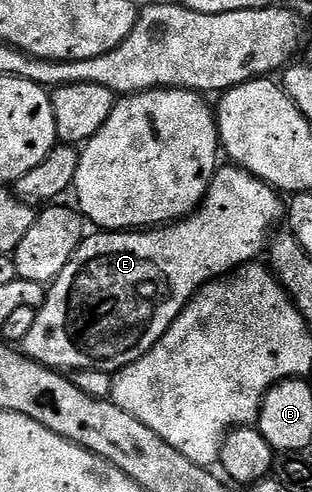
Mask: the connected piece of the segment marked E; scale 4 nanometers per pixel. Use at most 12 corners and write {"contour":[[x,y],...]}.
{"contour":[[221,167],[199,208],[85,235],[24,355],[119,373],[253,263],[281,193]]}

